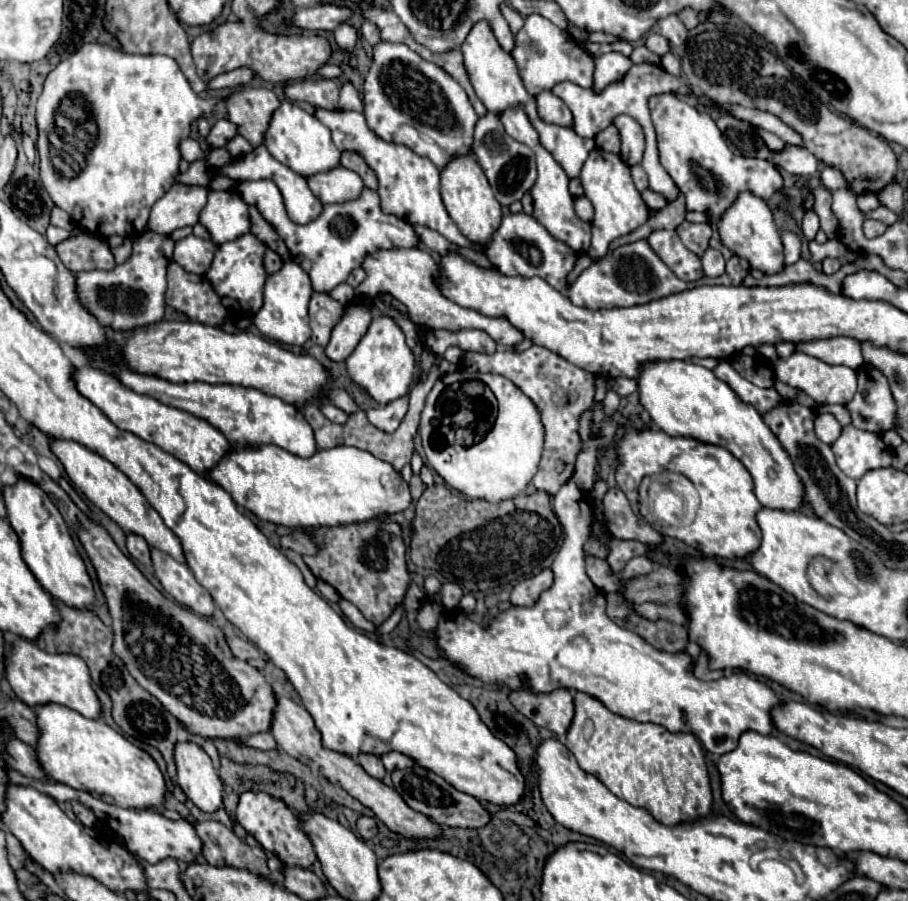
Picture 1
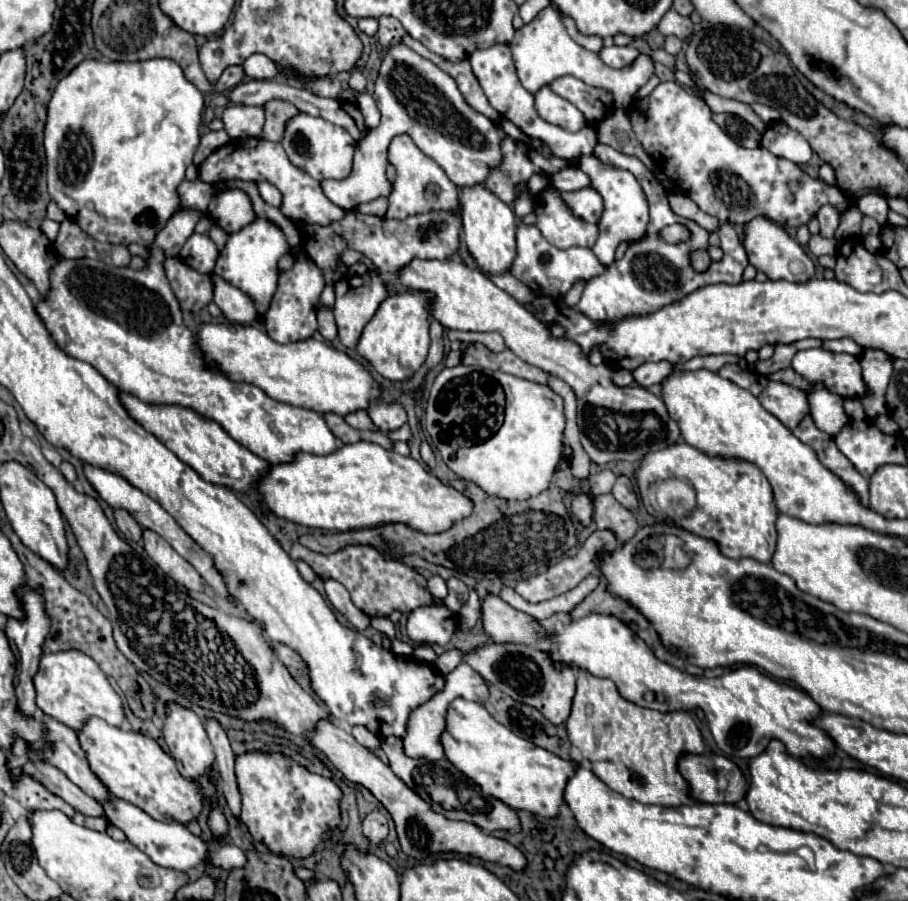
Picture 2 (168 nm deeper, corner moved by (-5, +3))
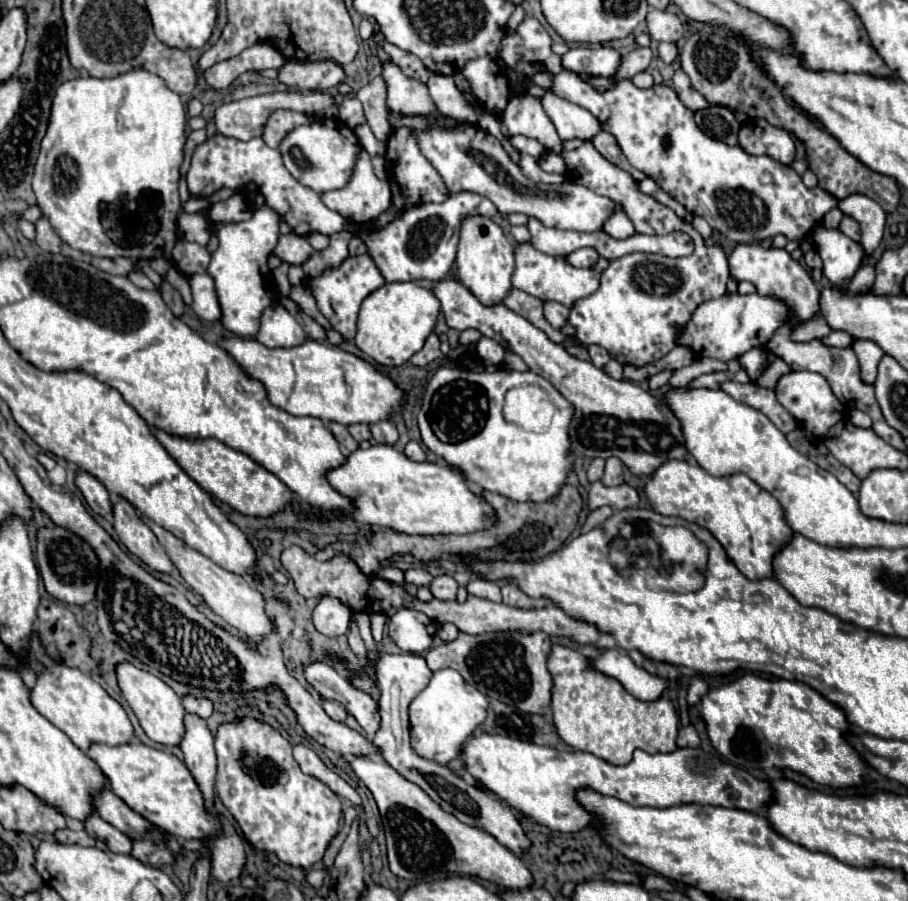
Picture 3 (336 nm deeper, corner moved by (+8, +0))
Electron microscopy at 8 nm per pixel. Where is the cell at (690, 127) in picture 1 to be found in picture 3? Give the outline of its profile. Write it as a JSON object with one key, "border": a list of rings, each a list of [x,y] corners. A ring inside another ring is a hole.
{"border":[[[562,71],[554,75],[552,93],[588,109],[600,121],[602,129],[616,137],[622,153],[626,153],[626,159],[630,161],[630,165],[634,165],[634,169],[646,173],[646,177],[654,179],[662,191],[666,191],[676,201],[680,201],[690,213],[706,219],[712,225],[712,229],[716,229],[730,241],[760,243],[774,235],[784,235],[788,241],[802,239],[808,235],[808,231],[812,233],[822,223],[822,217],[832,207],[838,205],[838,199],[826,193],[824,189],[820,187],[808,189],[802,183],[802,177],[792,167],[782,165],[772,157],[750,155],[738,145],[730,147],[722,141],[714,141],[712,137],[706,137],[694,123],[694,111],[684,107],[678,95],[674,93],[674,89],[666,85],[652,85],[648,89],[638,89],[632,81],[622,79],[622,81],[614,81],[610,89],[600,93],[578,73]],[[664,137],[670,137],[668,147],[664,147]]]}

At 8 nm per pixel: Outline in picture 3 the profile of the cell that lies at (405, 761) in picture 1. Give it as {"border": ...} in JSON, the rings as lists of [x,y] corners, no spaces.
{"border":[[[454,669],[434,671],[428,687],[410,703],[410,743],[416,755],[448,763],[462,753],[462,745],[470,739],[474,729],[484,723],[488,709],[488,699],[474,689],[464,677]]]}

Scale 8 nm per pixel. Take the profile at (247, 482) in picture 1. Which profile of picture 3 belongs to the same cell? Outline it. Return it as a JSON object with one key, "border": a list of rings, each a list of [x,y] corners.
{"border":[[[390,445],[356,449],[344,465],[328,473],[330,485],[354,501],[350,517],[366,525],[390,527],[408,535],[466,535],[496,521],[488,501],[470,491],[466,477],[452,465],[412,461]]]}

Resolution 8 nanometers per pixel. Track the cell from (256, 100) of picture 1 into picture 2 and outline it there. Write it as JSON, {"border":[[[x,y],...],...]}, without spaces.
{"border":[[[271,100],[265,104],[263,110],[265,110],[265,126],[261,138],[267,138],[269,142],[279,142],[283,138],[287,120],[299,114],[299,110],[291,106],[291,102],[283,102],[283,100]]]}

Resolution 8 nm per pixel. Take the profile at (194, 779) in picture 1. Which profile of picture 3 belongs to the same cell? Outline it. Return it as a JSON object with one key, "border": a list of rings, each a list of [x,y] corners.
{"border":[[[122,661],[116,665],[116,679],[122,691],[122,697],[138,717],[144,733],[156,743],[162,743],[168,747],[180,745],[180,739],[184,735],[184,707],[182,707],[182,699],[174,693],[174,689],[166,685],[160,677],[138,669],[130,661]]]}

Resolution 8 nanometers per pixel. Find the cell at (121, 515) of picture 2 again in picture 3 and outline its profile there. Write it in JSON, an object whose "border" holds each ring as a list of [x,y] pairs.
{"border":[[[78,471],[74,483],[82,491],[86,503],[92,507],[94,513],[100,513],[100,515],[110,515],[112,513],[110,495],[108,495],[106,487],[94,475],[90,475],[86,471]]]}

